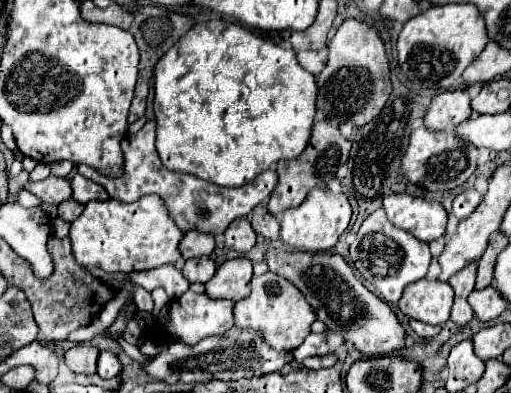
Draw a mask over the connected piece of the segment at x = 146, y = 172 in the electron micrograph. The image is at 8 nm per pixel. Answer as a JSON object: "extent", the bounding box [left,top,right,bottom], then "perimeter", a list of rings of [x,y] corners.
{"extent":[78,120,278,236],"perimeter":[[[150,120],[144,124],[144,128],[140,132],[136,132],[132,136],[124,136],[122,150],[124,150],[126,170],[124,170],[122,178],[116,178],[116,180],[106,178],[100,172],[96,172],[94,168],[84,166],[84,164],[78,166],[78,172],[84,178],[104,186],[110,198],[118,198],[122,202],[136,202],[138,198],[142,198],[146,194],[160,196],[168,208],[168,214],[172,214],[176,226],[182,232],[198,230],[204,234],[220,236],[220,234],[224,234],[224,230],[228,228],[228,224],[232,220],[246,218],[258,204],[268,202],[268,198],[270,198],[270,194],[278,182],[278,176],[274,170],[262,172],[258,178],[254,178],[252,182],[248,182],[240,188],[222,188],[222,186],[216,186],[208,180],[200,180],[196,176],[190,176],[190,174],[172,172],[172,170],[164,168],[160,158],[158,158],[158,152],[154,148],[154,130],[156,130],[156,122]]]}

